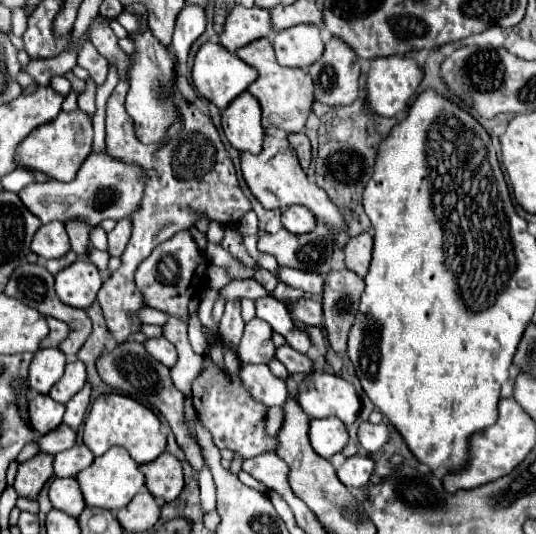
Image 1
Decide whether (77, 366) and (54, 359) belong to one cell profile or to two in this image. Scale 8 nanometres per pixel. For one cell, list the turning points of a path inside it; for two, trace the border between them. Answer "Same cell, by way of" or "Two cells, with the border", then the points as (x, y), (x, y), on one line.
Two cells, with the border (49, 394), (49, 391), (53, 388), (53, 385), (56, 385), (63, 378), (64, 370), (66, 364), (68, 363), (68, 360)

